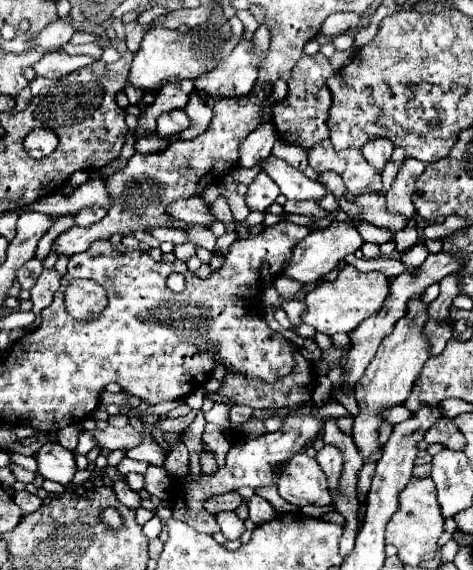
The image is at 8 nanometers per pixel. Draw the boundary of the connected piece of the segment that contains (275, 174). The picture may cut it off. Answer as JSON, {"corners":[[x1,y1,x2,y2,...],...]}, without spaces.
{"corners":[[269,156,269,158,261,160,261,170,267,172,277,182,277,186,281,188,281,194,287,200,315,200,315,202,321,202,321,198,327,194,323,184,319,184,315,180,309,180,303,172,295,170,293,166,289,166,287,162,283,162,275,156]]}

